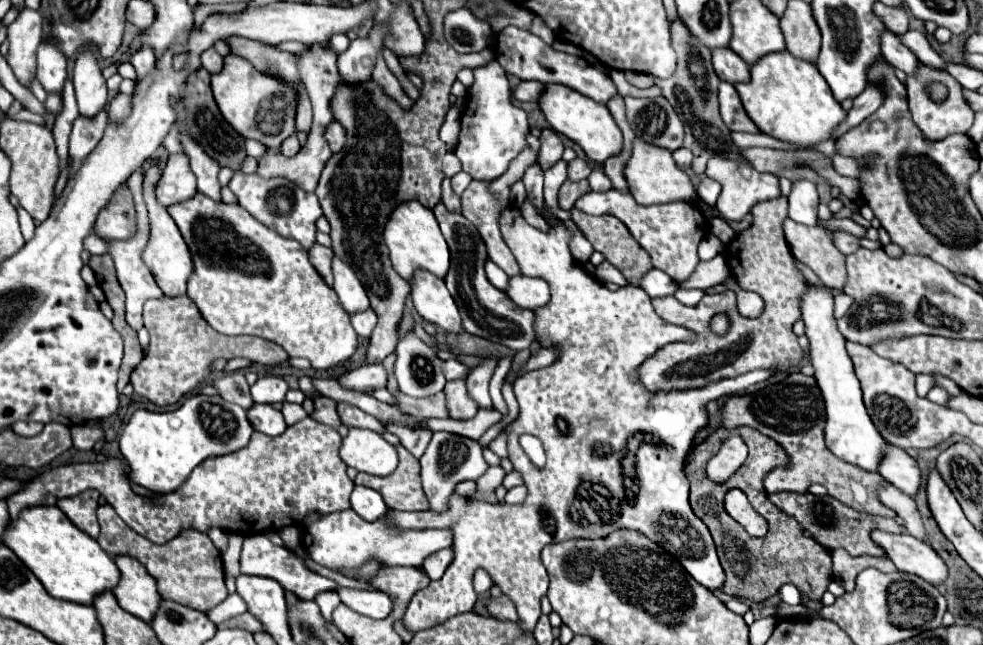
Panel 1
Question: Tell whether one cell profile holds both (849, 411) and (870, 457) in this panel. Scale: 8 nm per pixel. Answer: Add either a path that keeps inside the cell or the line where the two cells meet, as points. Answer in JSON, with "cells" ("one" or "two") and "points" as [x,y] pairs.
{"cells":"one","points":[[866,434]]}

